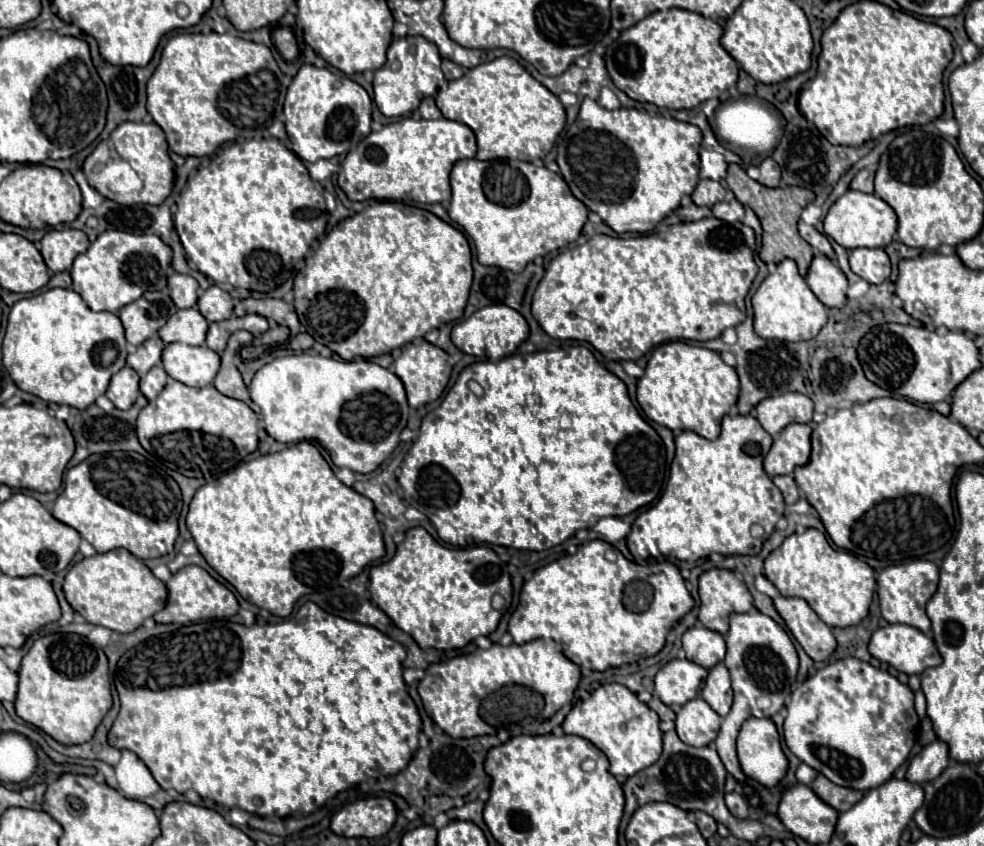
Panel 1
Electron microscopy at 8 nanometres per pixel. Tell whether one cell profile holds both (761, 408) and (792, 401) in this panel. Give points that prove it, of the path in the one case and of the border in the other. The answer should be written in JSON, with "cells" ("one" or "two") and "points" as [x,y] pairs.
{"cells":"one","points":[[776,403]]}

